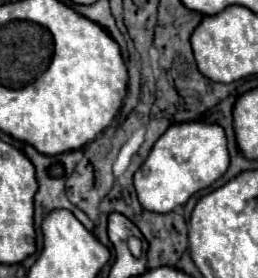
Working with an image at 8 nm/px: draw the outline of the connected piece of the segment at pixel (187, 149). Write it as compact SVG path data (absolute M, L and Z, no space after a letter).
M176 123L172 125L152 147L144 165L134 173L134 187L138 191L138 199L146 211L152 213L170 213L174 207L184 205L194 193L200 189L210 187L216 179L220 179L228 169L230 157L226 149L226 135L220 125L206 125L206 123Z

